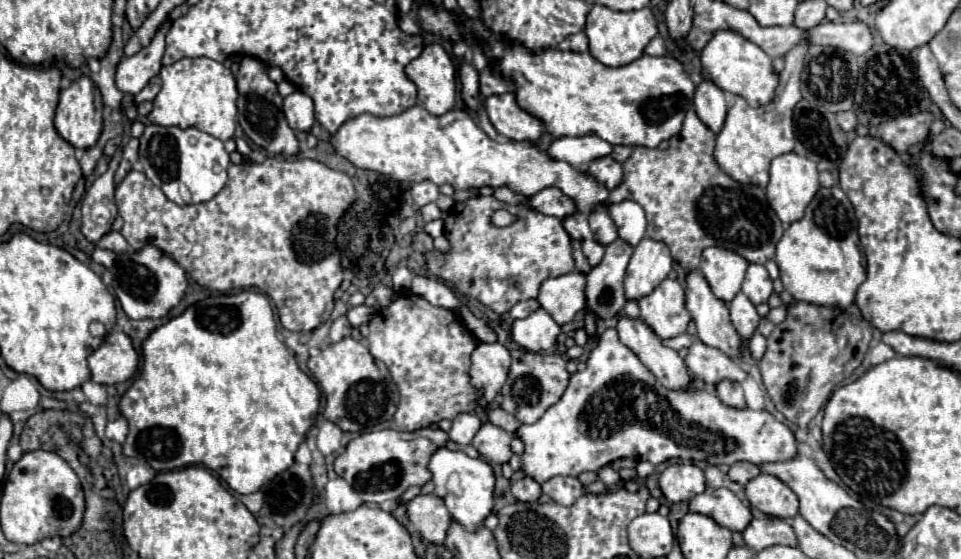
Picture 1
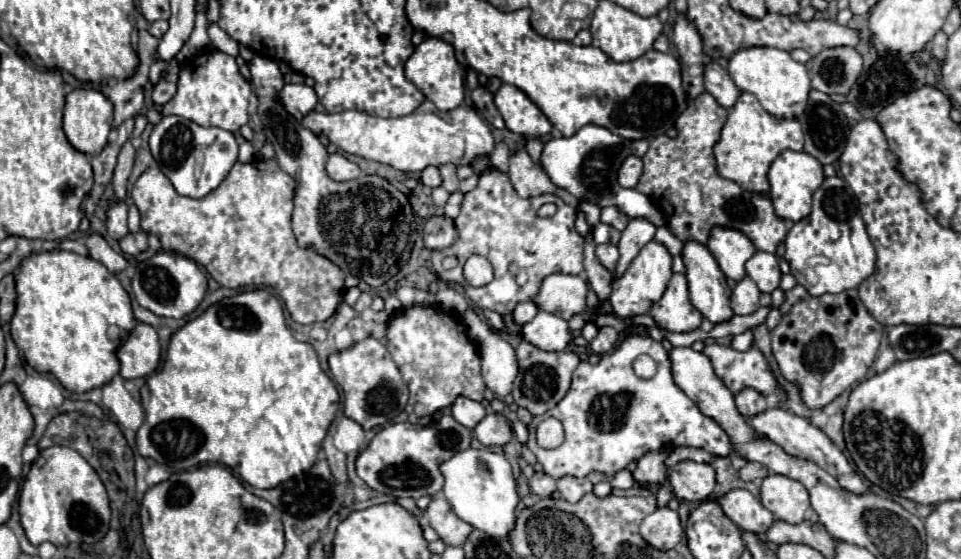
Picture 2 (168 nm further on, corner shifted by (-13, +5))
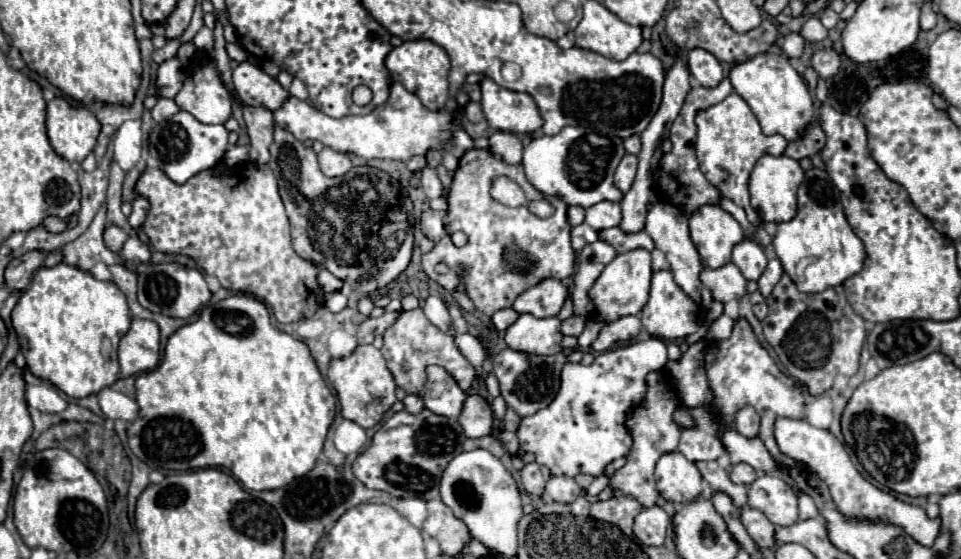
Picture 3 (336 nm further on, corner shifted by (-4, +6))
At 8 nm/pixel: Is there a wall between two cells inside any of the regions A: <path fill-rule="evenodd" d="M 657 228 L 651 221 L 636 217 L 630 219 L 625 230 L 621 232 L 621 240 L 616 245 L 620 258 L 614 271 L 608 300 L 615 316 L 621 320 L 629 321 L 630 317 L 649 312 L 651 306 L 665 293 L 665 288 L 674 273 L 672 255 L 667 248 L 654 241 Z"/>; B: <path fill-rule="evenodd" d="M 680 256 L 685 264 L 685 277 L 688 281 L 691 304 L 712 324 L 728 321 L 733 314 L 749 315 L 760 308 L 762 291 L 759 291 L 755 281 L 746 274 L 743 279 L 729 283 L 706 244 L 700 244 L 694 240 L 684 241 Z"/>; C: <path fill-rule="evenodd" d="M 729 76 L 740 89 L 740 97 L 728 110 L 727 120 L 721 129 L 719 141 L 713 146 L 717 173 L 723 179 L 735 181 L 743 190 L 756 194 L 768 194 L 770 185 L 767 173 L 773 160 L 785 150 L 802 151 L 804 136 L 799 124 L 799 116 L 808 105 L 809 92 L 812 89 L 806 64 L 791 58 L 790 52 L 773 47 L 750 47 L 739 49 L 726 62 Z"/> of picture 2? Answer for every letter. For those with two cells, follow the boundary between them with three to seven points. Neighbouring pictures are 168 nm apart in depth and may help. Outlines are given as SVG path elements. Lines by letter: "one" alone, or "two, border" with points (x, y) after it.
A: two, border (653, 240), (630, 261), (621, 276), (614, 277)
B: two, border (731, 283), (728, 304), (733, 313)
C: two, border (740, 92), (750, 92), (762, 108), (779, 119), (794, 118), (797, 120)

